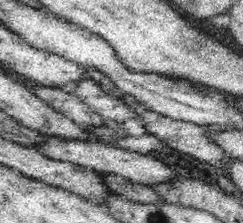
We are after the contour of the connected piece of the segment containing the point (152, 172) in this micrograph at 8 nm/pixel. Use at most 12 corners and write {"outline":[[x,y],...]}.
{"outline":[[42,135],[53,160],[147,186],[177,180],[159,159],[101,141]]}

